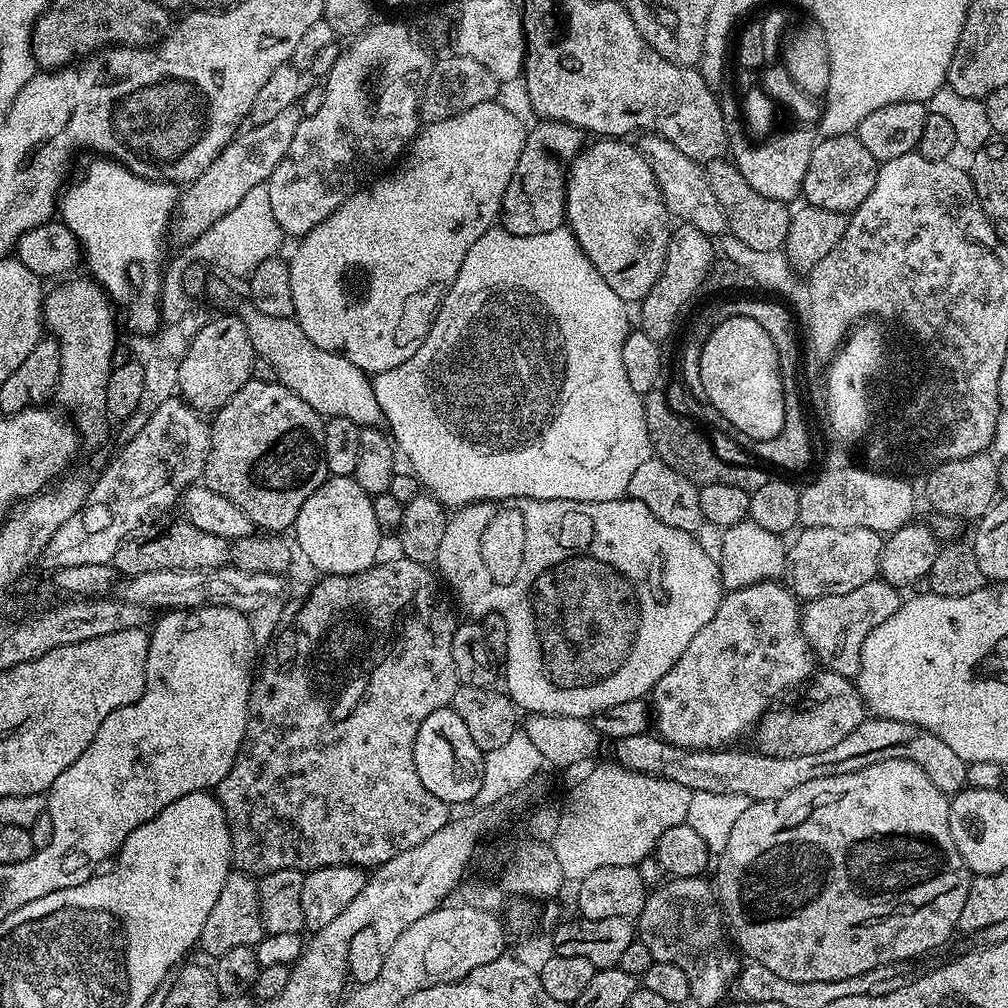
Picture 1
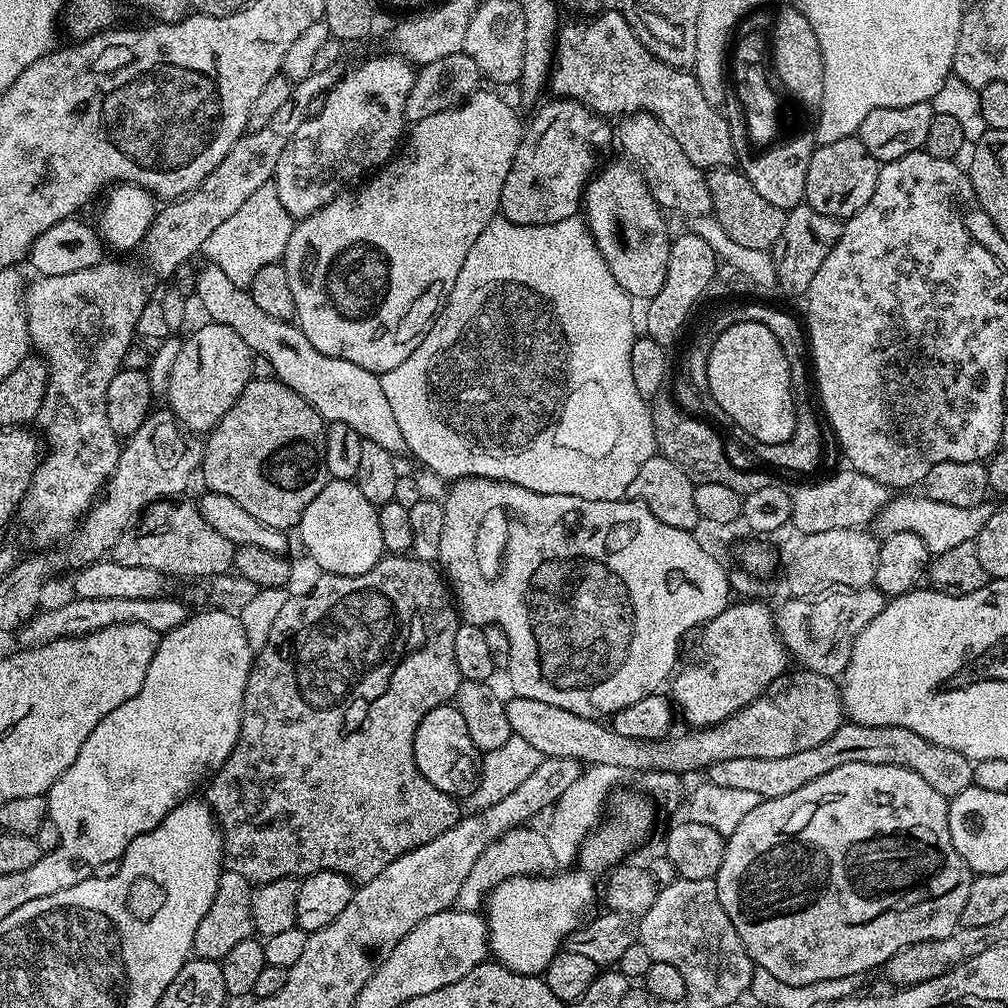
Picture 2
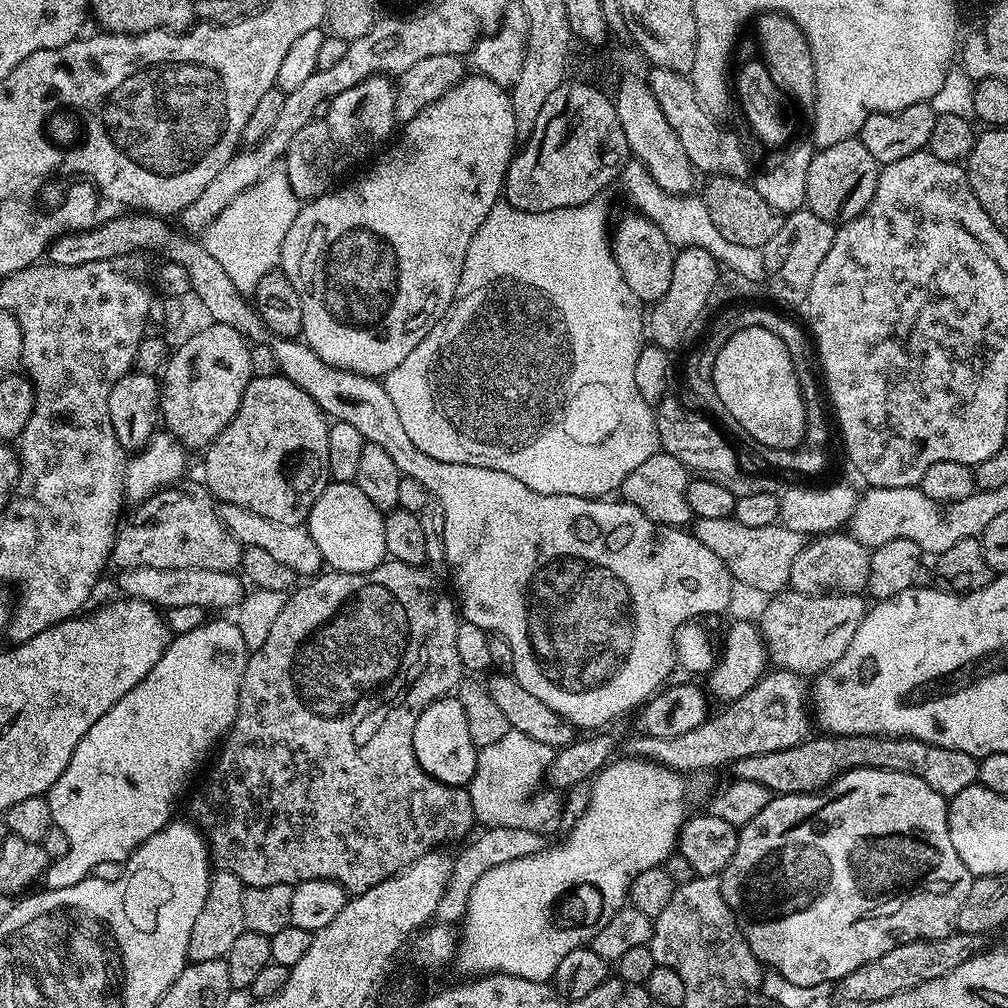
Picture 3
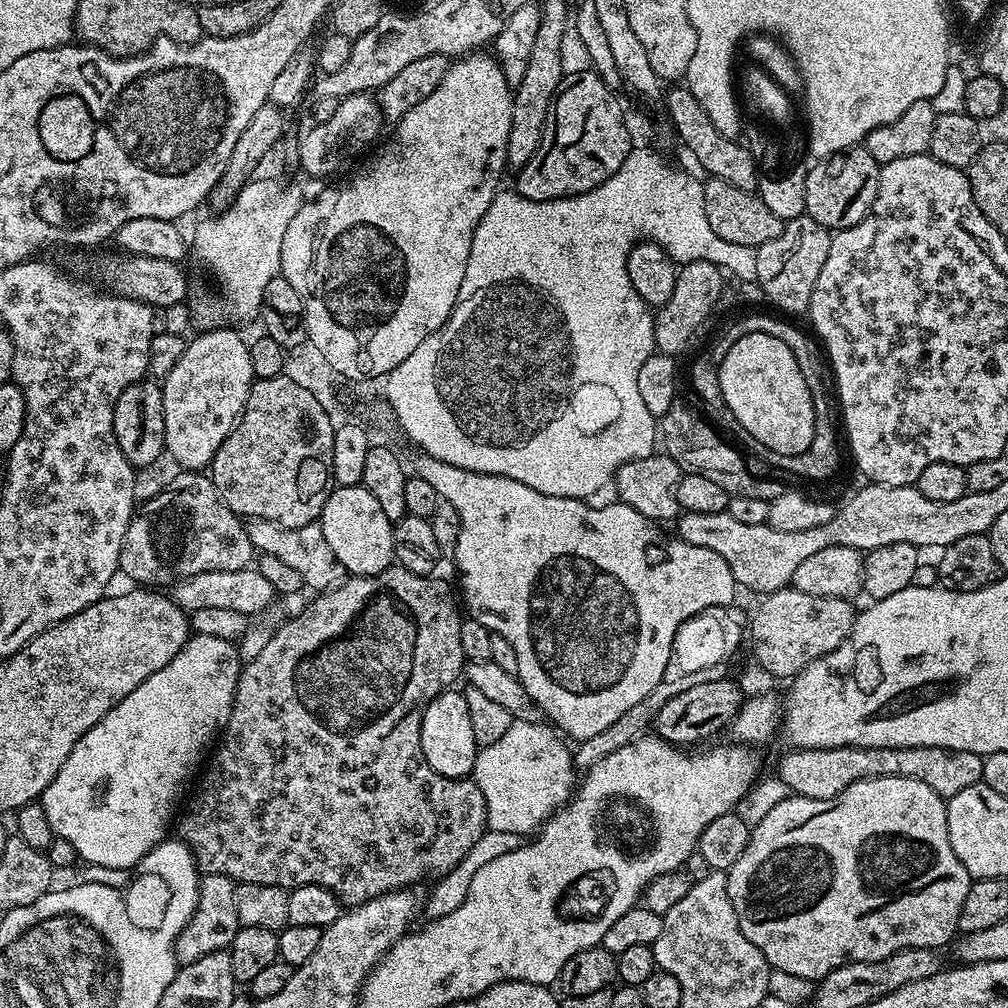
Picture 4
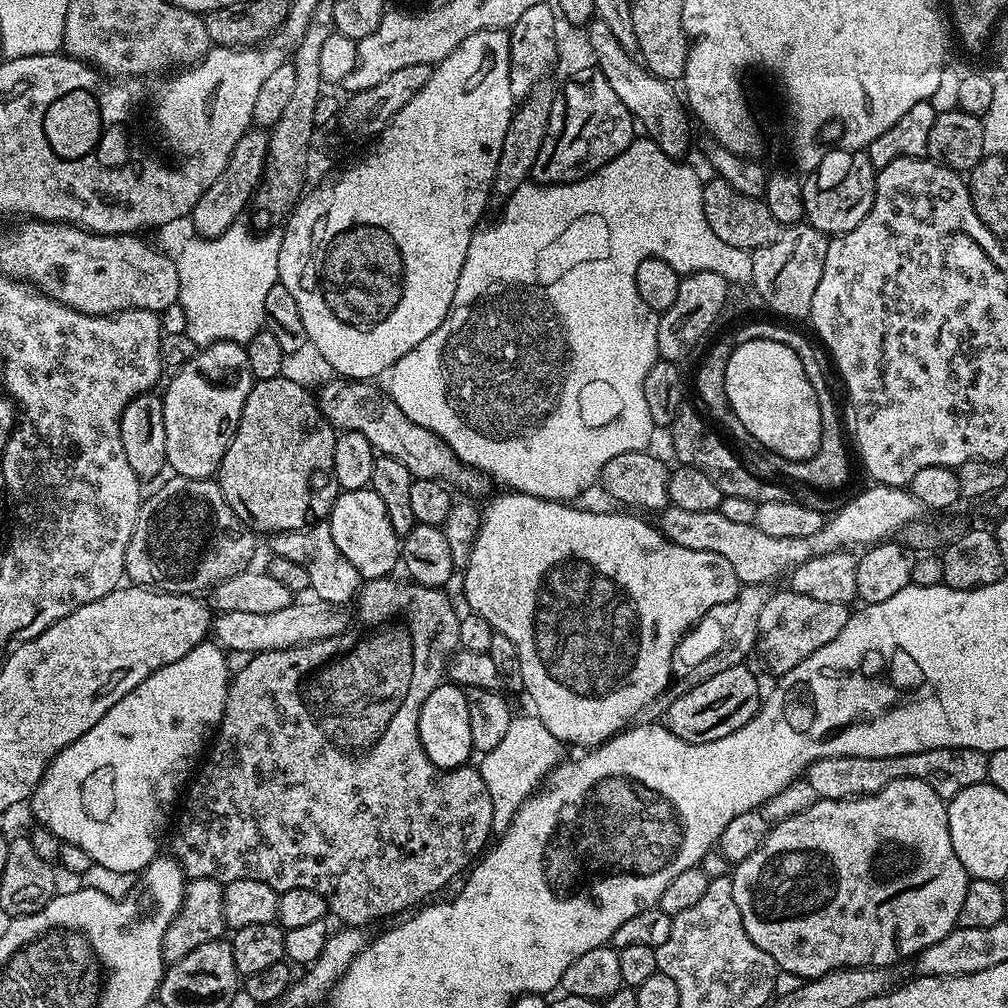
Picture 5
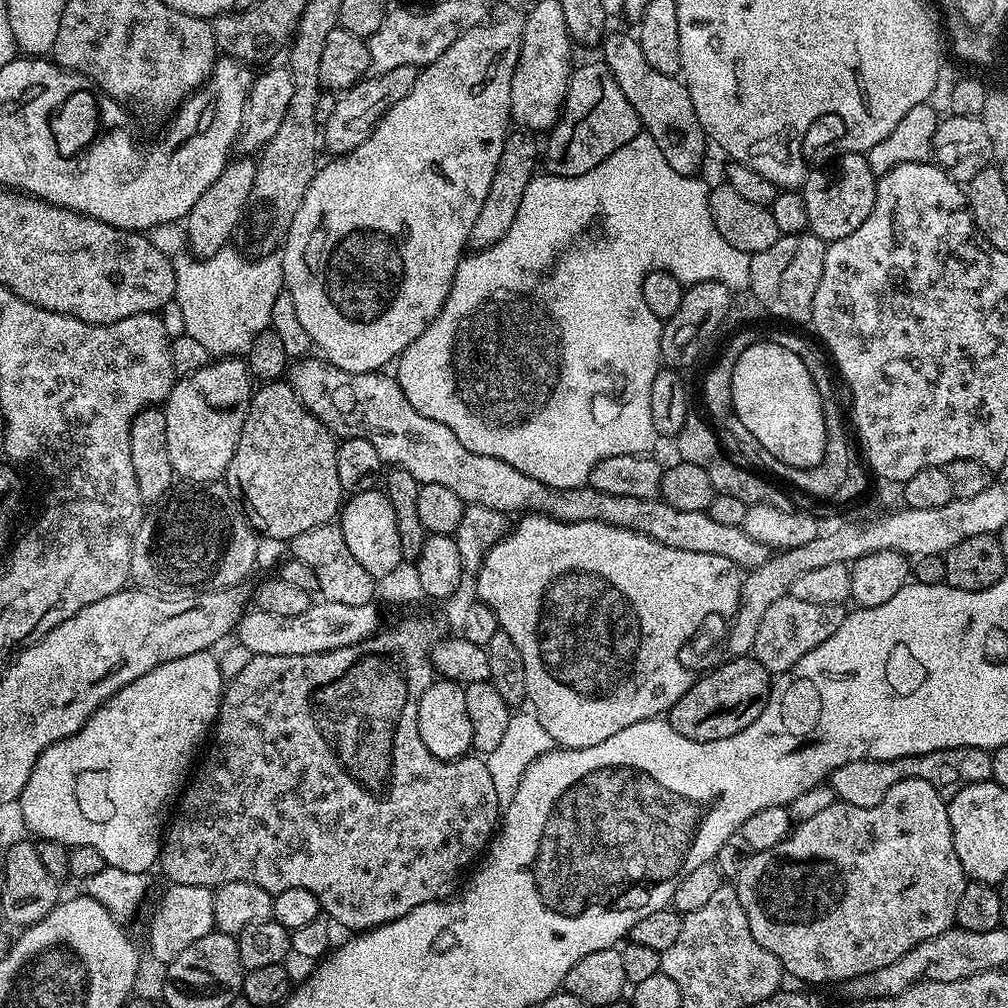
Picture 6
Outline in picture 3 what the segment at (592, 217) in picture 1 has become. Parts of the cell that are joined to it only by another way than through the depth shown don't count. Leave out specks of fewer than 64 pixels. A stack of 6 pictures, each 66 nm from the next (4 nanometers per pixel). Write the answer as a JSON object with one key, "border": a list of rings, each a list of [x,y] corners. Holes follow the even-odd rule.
{"border":[[[639,214],[631,215],[622,217],[617,224],[615,221],[614,231],[610,236],[612,253],[618,262],[618,270],[622,270],[622,278],[626,278],[626,286],[634,290],[637,300],[651,306],[658,303],[662,294],[666,294],[666,290],[670,290],[670,278],[674,278],[676,252],[666,234],[662,234],[662,230],[658,230],[654,222]]]}

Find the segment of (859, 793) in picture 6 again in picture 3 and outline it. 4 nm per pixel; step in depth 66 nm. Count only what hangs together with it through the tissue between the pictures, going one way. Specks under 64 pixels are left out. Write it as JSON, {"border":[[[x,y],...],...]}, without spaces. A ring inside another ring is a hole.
{"border":[[[833,736],[803,740],[790,750],[778,750],[774,754],[758,754],[754,758],[742,758],[734,765],[736,780],[756,782],[772,794],[789,792],[819,792],[827,784],[838,779],[844,772],[855,768],[885,768],[895,772],[914,774],[938,790],[946,798],[958,795],[971,784],[977,783],[977,757],[962,754],[962,750],[946,750],[942,746],[927,744],[909,736]]]}

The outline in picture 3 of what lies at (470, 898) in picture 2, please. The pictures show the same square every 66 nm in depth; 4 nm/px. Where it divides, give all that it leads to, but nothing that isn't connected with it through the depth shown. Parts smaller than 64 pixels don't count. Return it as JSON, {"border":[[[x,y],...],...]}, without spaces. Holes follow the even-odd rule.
{"border":[[[487,827],[481,832],[482,834],[476,837],[453,861],[451,880],[447,884],[447,890],[442,894],[441,901],[438,902],[438,910],[434,917],[439,924],[455,925],[463,919],[466,906],[469,905],[470,890],[488,870],[514,861],[516,858],[541,852],[546,847],[545,835],[541,831],[512,827]]]}

